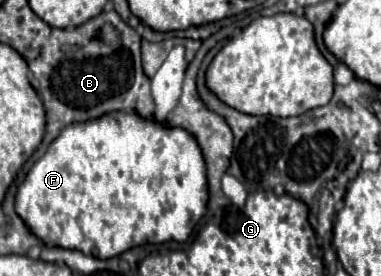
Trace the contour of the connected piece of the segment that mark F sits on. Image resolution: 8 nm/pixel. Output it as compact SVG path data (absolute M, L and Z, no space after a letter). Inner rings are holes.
M110 113L62 129L22 181L16 195L16 213L46 247L82 249L84 239L88 239L94 245L94 257L112 259L146 243L184 243L206 213L206 185L204 157L188 131L168 129L154 119Z

